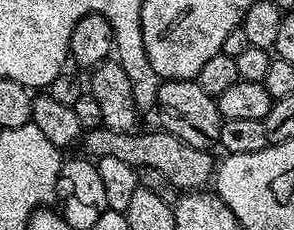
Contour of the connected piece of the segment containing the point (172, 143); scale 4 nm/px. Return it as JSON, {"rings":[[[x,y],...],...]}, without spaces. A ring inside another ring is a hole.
{"rings":[[[101,126],[83,134],[80,143],[86,146],[85,154],[90,157],[103,159],[104,157],[117,157],[120,161],[125,161],[134,168],[147,167],[148,169],[160,169],[160,173],[168,176],[168,181],[172,185],[189,193],[195,189],[202,189],[214,178],[216,170],[216,159],[210,156],[207,149],[196,149],[180,137],[172,137],[172,133],[155,129],[155,131],[142,131],[137,133],[116,133],[112,129]]]}

